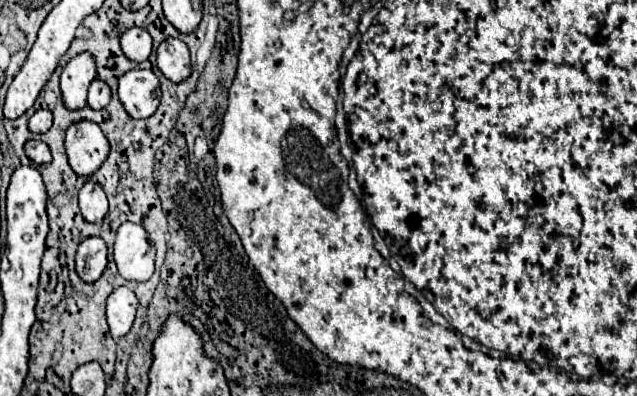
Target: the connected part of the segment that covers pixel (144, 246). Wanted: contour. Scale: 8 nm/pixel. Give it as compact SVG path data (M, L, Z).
M125 222L115 238L115 264L125 280L145 282L155 268L155 246L143 226Z

